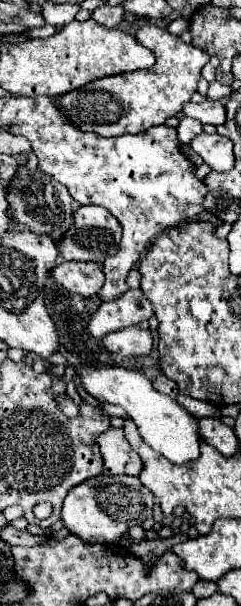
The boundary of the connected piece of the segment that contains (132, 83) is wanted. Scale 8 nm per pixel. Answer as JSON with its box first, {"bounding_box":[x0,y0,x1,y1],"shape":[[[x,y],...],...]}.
{"bounding_box":[54,25,210,137],"shape":[[[156,25],[140,27],[136,39],[154,53],[154,67],[96,79],[54,99],[54,105],[78,131],[92,131],[100,137],[140,133],[154,125],[162,125],[168,117],[174,117],[196,93],[200,71],[210,61],[210,55]]]}

